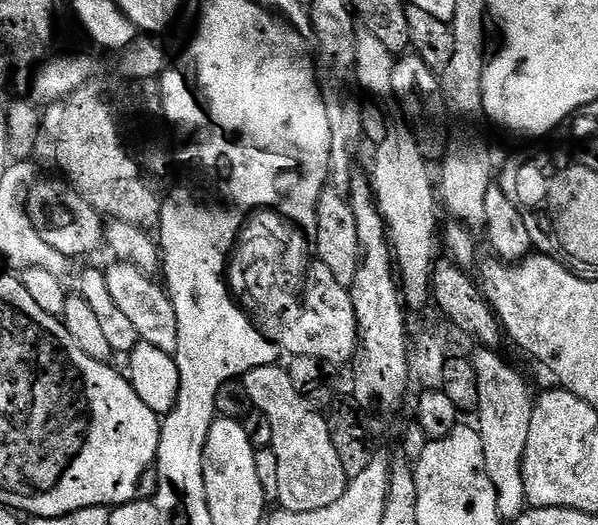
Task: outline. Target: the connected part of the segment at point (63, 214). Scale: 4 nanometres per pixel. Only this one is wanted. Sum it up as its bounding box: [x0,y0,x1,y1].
[28,182,104,260]

